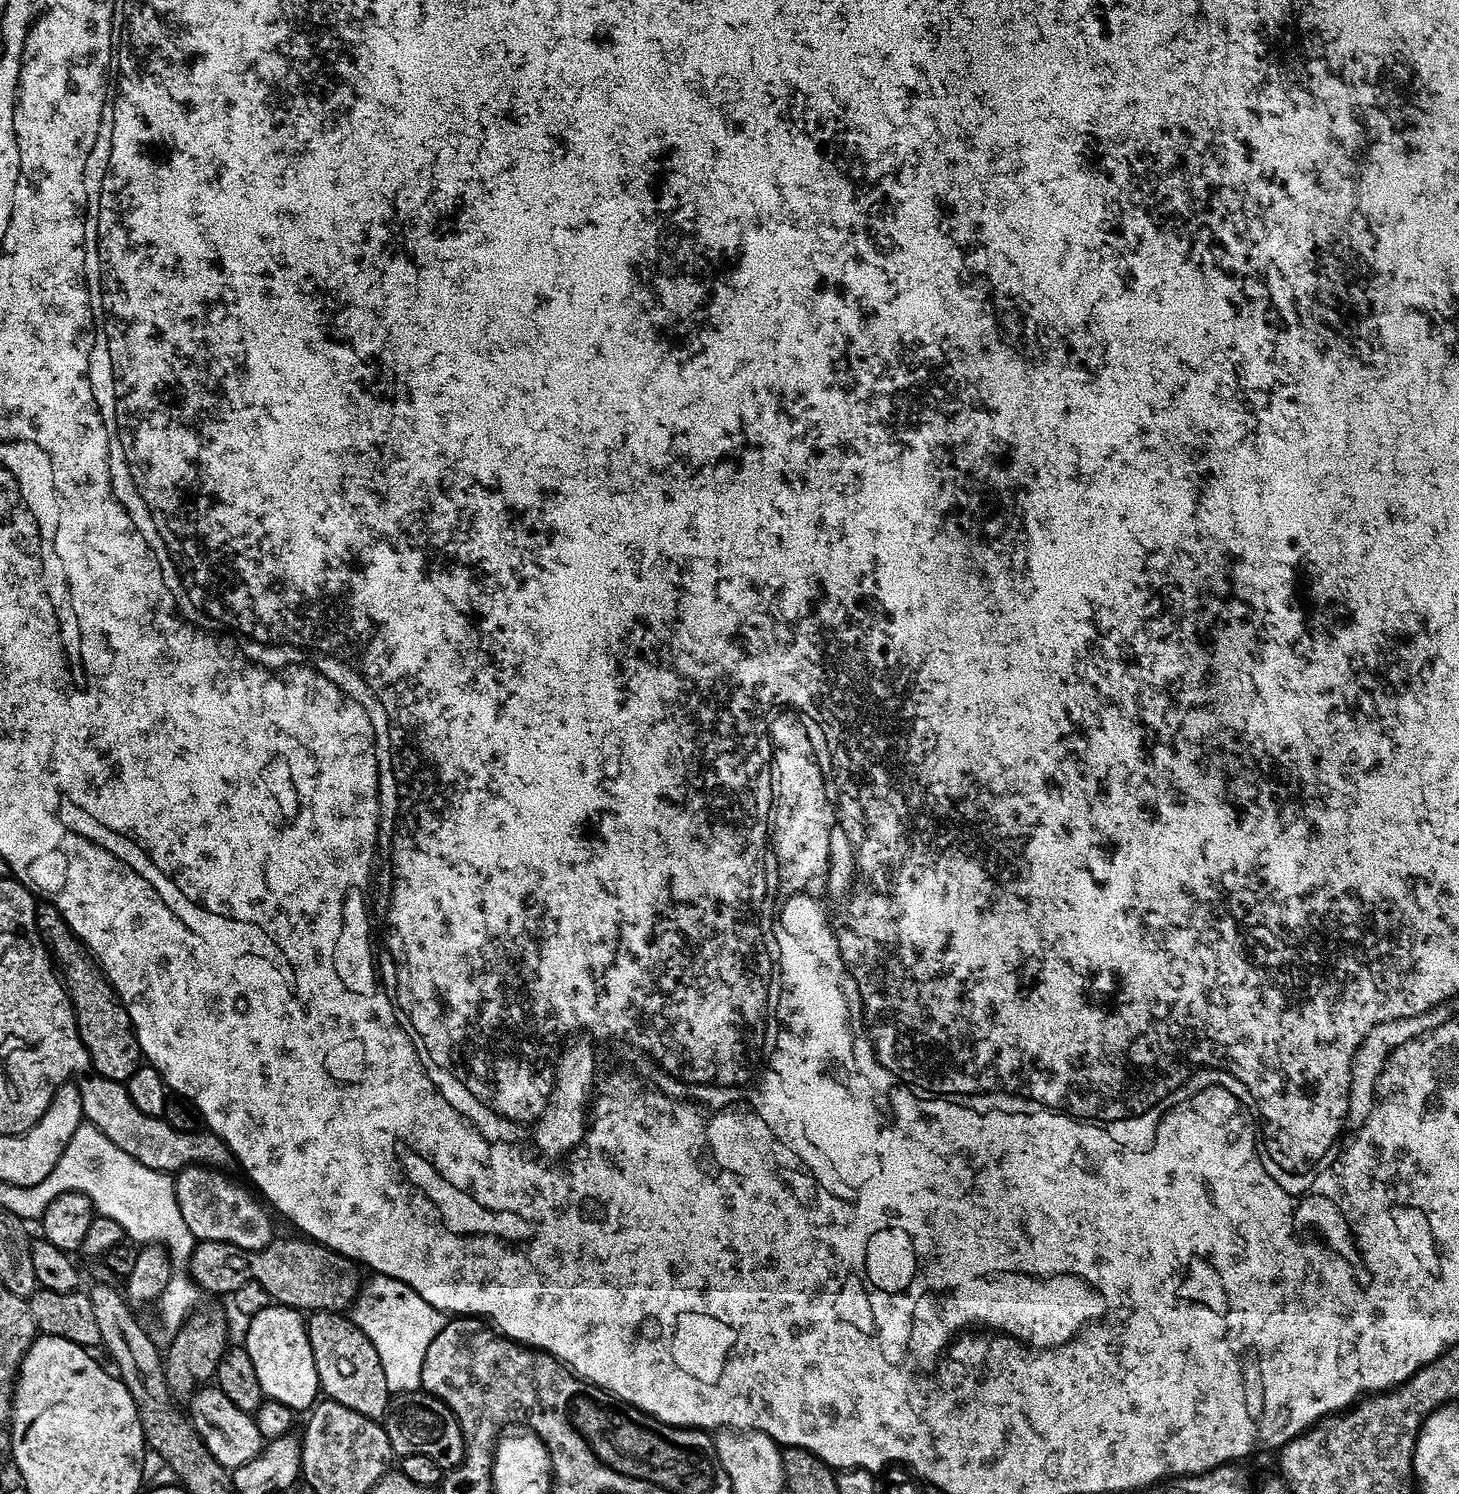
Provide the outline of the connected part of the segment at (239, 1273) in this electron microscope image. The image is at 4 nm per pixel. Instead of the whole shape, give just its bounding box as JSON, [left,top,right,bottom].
[186,1238,362,1314]

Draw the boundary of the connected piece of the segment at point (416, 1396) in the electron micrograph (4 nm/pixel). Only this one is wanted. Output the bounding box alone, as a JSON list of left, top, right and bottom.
[382,1390,466,1470]

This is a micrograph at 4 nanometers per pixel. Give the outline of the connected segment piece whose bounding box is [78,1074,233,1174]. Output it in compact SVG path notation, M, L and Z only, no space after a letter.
M88 1074L88 1077L80 1078L78 1083L84 1120L106 1134L106 1138L110 1138L118 1150L126 1150L130 1158L142 1162L142 1166L175 1174L190 1164L224 1170L227 1164L233 1163L232 1151L214 1133L207 1130L179 1132L161 1117L142 1114L142 1110L130 1102L128 1089L121 1081Z

